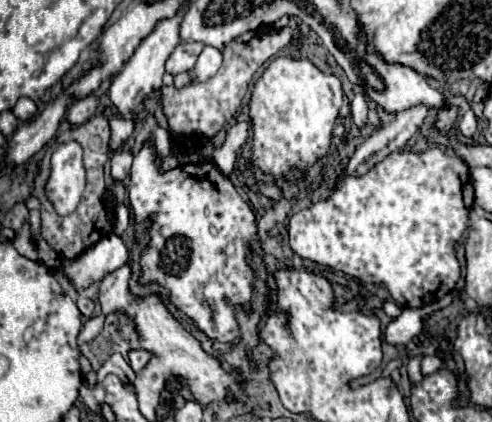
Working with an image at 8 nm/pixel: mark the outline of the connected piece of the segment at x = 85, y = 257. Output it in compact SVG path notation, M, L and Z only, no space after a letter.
M110 232L100 242L96 242L86 252L82 252L78 258L74 258L68 264L62 264L60 270L68 280L68 284L74 290L82 292L90 284L100 282L106 274L124 266L126 262L128 262L126 244L122 242L120 236Z

